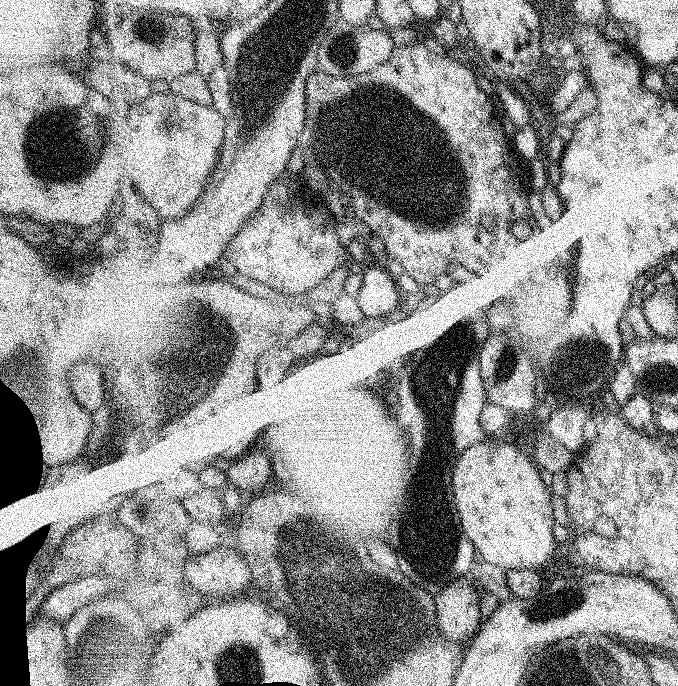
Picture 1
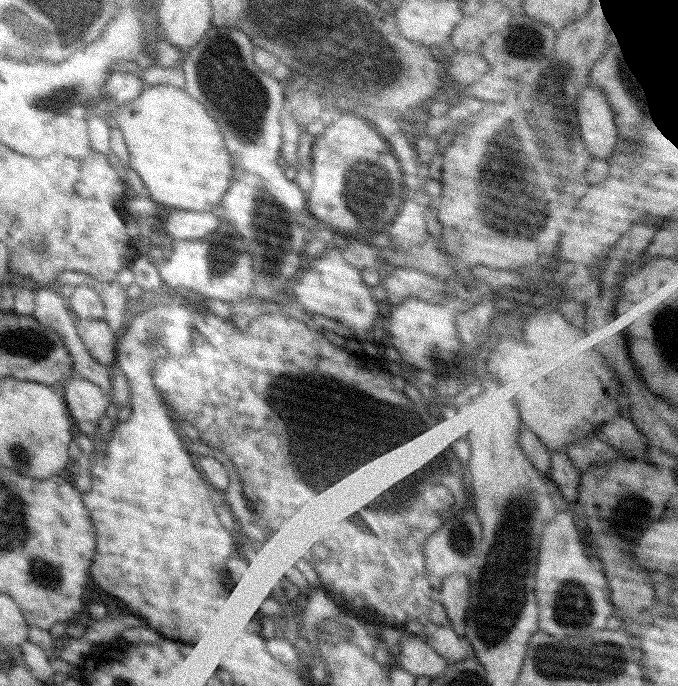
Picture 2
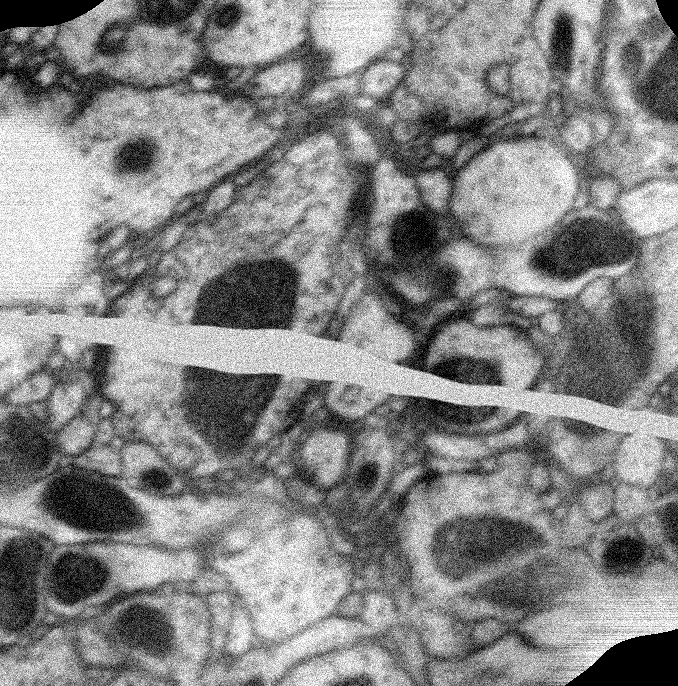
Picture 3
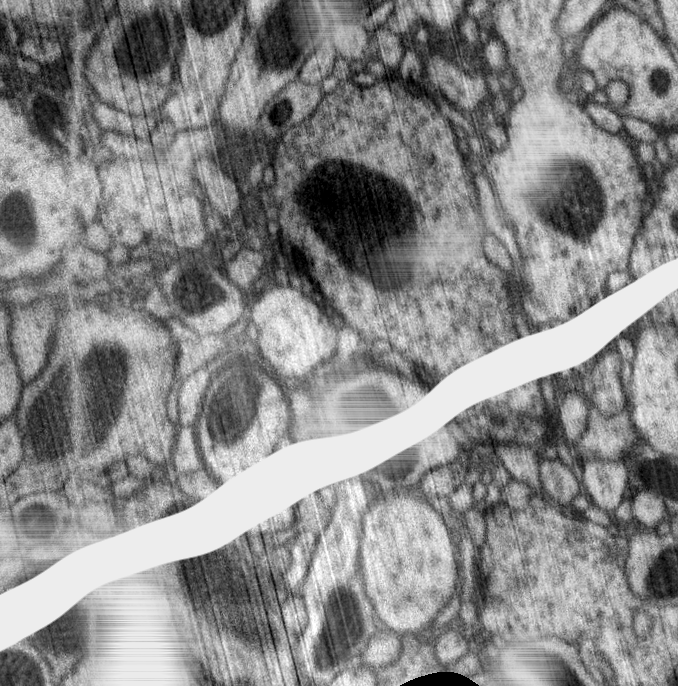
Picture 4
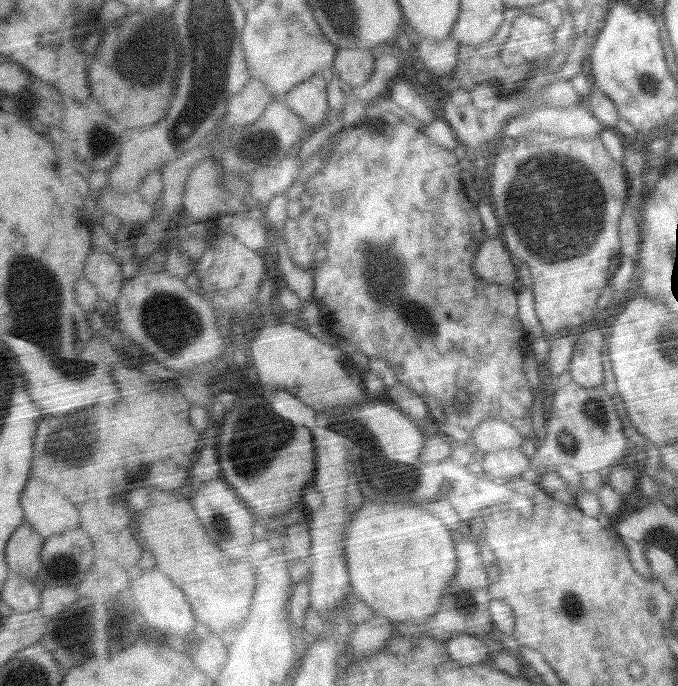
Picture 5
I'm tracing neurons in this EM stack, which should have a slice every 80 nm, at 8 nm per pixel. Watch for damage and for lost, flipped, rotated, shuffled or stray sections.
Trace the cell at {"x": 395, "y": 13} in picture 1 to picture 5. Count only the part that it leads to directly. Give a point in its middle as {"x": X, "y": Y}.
{"x": 355, "y": 66}

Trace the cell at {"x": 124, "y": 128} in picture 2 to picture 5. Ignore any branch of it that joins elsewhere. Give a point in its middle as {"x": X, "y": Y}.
{"x": 401, "y": 559}

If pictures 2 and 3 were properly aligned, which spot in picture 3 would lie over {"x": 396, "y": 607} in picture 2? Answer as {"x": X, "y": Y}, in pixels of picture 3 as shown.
{"x": 114, "y": 382}

